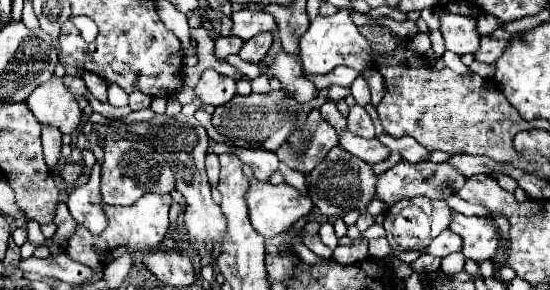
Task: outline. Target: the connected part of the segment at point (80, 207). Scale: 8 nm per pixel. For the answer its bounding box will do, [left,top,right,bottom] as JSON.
[67,163,107,234]

